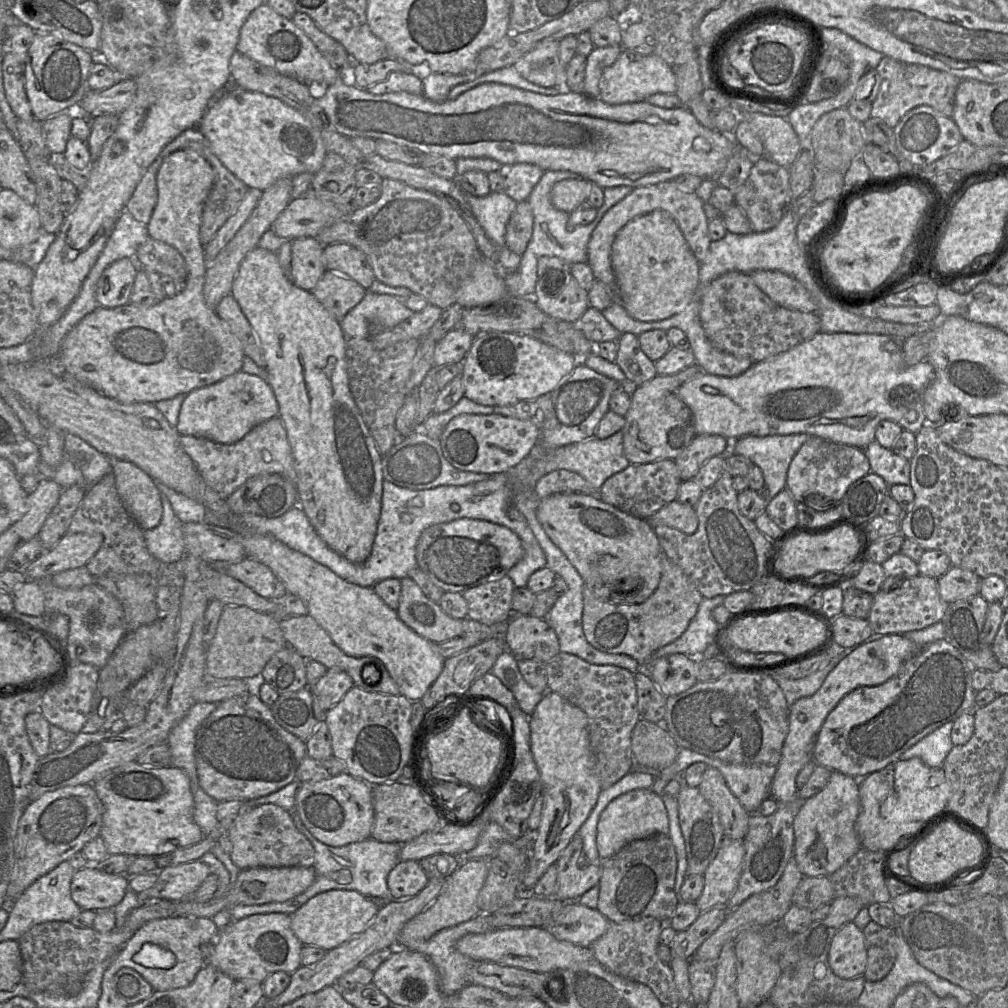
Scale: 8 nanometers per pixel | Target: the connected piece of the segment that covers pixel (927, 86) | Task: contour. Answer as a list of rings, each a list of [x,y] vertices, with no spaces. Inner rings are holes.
[[[884,56],[876,67],[881,84],[876,99],[872,102],[870,117],[881,119],[888,127],[894,128],[911,109],[926,105],[944,116],[952,117],[954,97],[961,80],[947,72],[938,71],[917,64],[906,64]]]

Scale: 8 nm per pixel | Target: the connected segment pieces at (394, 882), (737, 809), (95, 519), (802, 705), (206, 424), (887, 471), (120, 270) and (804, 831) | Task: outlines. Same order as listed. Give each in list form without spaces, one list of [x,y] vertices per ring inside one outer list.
[[[406,860],[399,863],[387,876],[387,886],[392,899],[405,899],[417,895],[429,882],[419,861]]]
[[[707,767],[698,789],[717,813],[724,837],[744,840],[750,814],[730,791],[723,775],[716,768]]]
[[[112,472],[105,475],[97,483],[87,487],[83,499],[71,517],[67,533],[98,533],[102,535],[101,547],[85,565],[93,577],[103,576],[108,573],[145,573],[154,578],[158,586],[160,570],[167,564],[163,564],[149,553],[144,538],[144,530],[126,511],[117,493],[115,477]]]
[[[887,634],[876,640],[865,641],[830,671],[815,694],[800,698],[792,704],[789,707],[789,731],[771,783],[770,797],[776,799],[779,804],[795,800],[798,797],[796,777],[804,765],[813,760],[815,739],[828,714],[845,695],[858,687],[880,685],[895,676],[919,648],[907,637],[899,634]]]
[[[241,370],[188,393],[181,405],[176,430],[180,435],[208,439],[219,444],[233,444],[254,427],[278,415],[278,403],[265,378]]]
[[[876,440],[863,451],[869,460],[871,471],[884,479],[888,486],[910,485],[910,460],[881,446]]]
[[[123,257],[103,271],[96,286],[96,300],[100,307],[117,308],[130,303],[138,266],[134,258]]]
[[[832,771],[824,788],[802,801],[794,818],[794,853],[801,873],[807,877],[830,876],[842,867],[862,847],[855,830],[860,811],[859,780],[838,771]]]

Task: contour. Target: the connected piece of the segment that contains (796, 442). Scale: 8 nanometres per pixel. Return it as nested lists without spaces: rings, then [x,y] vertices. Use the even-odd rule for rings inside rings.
[[[808,433],[745,436],[732,441],[730,452],[747,457],[762,470],[764,486],[757,492],[767,504],[786,488],[792,458],[810,437]]]

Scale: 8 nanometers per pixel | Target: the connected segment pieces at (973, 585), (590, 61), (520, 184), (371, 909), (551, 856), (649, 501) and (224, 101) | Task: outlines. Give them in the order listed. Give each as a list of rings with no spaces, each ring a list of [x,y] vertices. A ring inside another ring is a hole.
[[[951,566],[937,579],[939,594],[947,603],[965,600],[979,594],[981,580],[982,578],[968,569]]]
[[[621,45],[595,47],[587,56],[583,93],[599,97],[600,80],[606,68],[610,67],[623,50]]]
[[[529,163],[502,165],[499,174],[503,192],[517,203],[524,202],[544,172],[540,167]]]
[[[355,890],[325,891],[289,915],[291,929],[303,946],[318,946],[329,951],[361,933],[375,918],[381,904]]]
[[[547,690],[533,714],[529,716],[529,723],[530,749],[540,773],[541,796],[543,797],[541,821],[536,831],[536,841],[531,849],[528,866],[522,878],[523,889],[531,892],[538,879],[549,866],[557,862],[562,851],[587,820],[597,803],[602,787],[596,775],[596,758],[590,746],[589,722],[584,711],[558,693]]]
[[[673,459],[656,460],[651,463],[631,464],[608,478],[597,496],[604,502],[638,518],[647,519],[666,504],[676,500],[682,483]]]
[[[236,89],[224,93],[207,108],[198,127],[224,166],[249,188],[261,191],[284,177],[294,177],[303,172],[316,174],[328,154],[320,133],[302,113],[275,97],[259,92]]]

